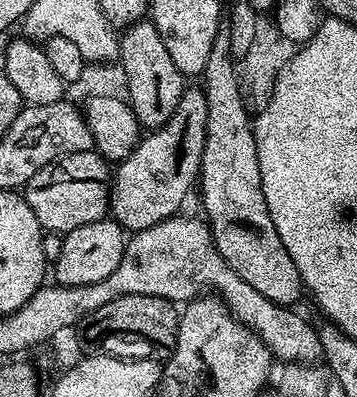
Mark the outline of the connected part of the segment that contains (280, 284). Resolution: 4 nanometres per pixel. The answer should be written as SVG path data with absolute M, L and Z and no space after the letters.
M223 25L215 37L215 45L211 45L211 57L207 57L203 72L203 90L207 97L207 137L203 145L199 176L201 203L205 206L204 214L207 216L209 230L213 233L213 240L223 261L227 261L227 265L231 265L231 269L235 269L235 273L239 273L247 285L251 285L251 289L263 293L267 301L275 301L281 307L293 307L296 299L303 295L301 275L295 269L295 261L291 261L291 253L287 253L287 249L283 249L283 241L279 241L275 221L271 221L271 213L267 209L267 197L263 197L263 177L259 173L257 138L253 132L254 120L241 96L237 67L229 56L229 51L233 50L233 38L229 36L228 26Z

